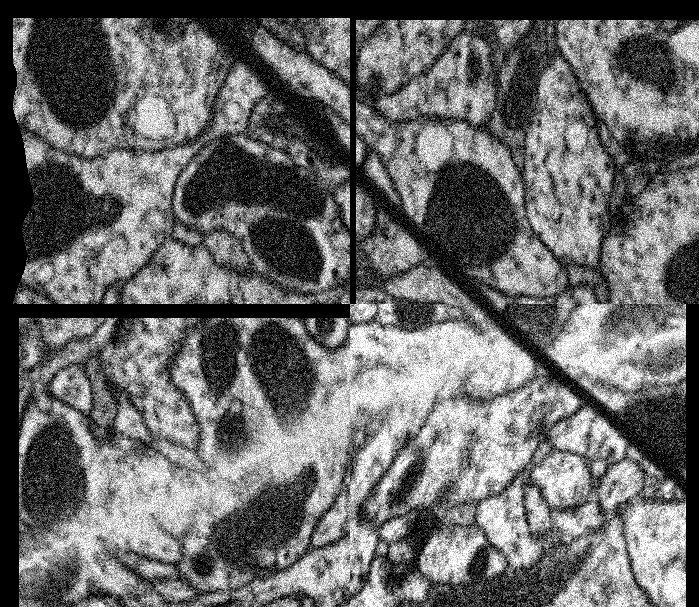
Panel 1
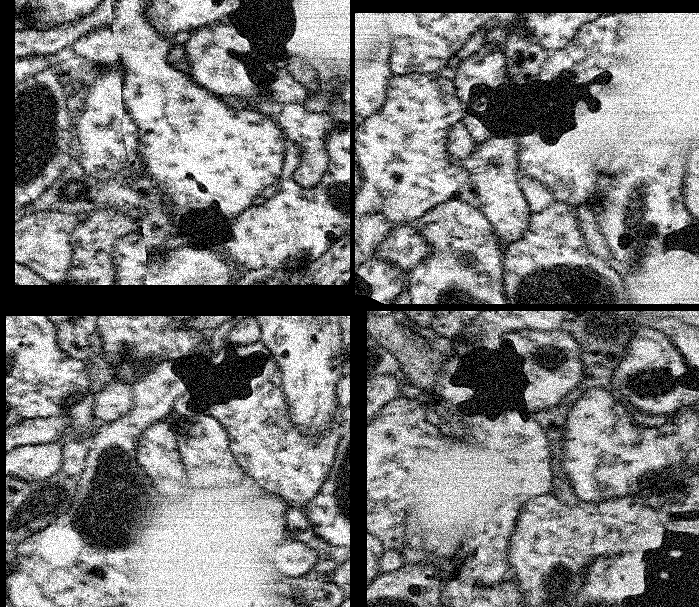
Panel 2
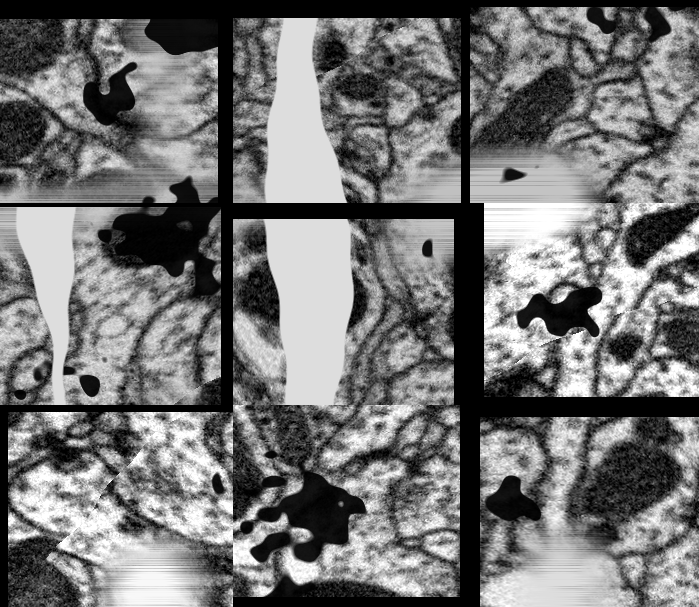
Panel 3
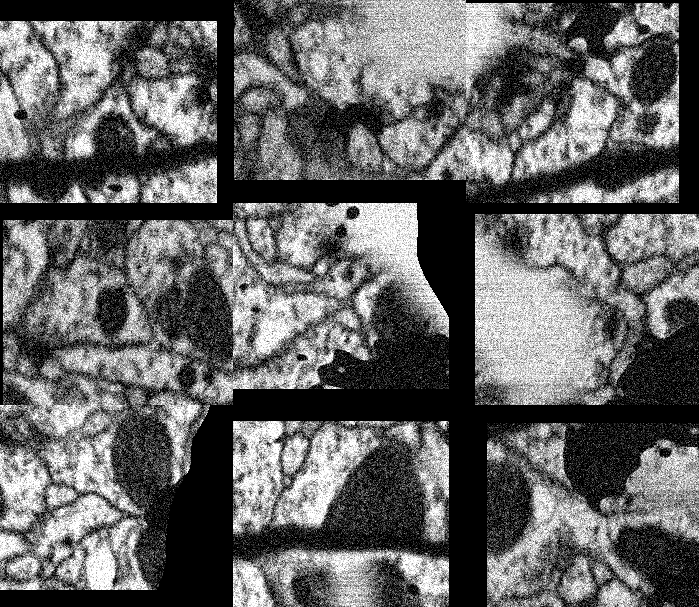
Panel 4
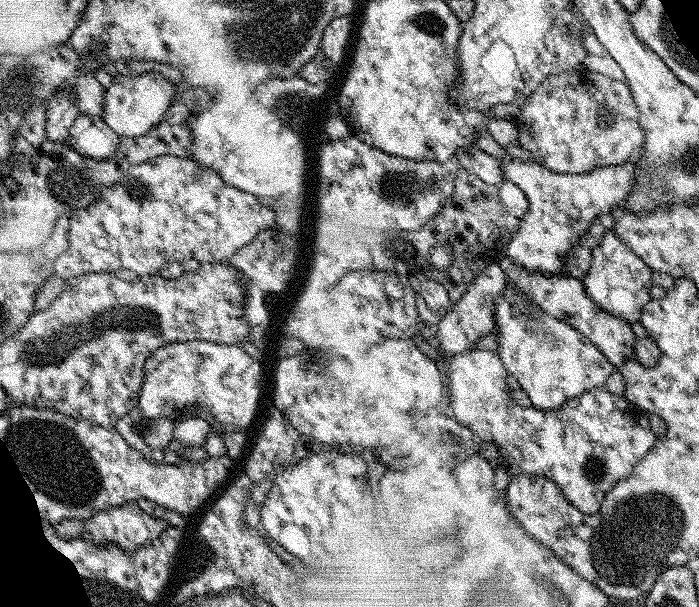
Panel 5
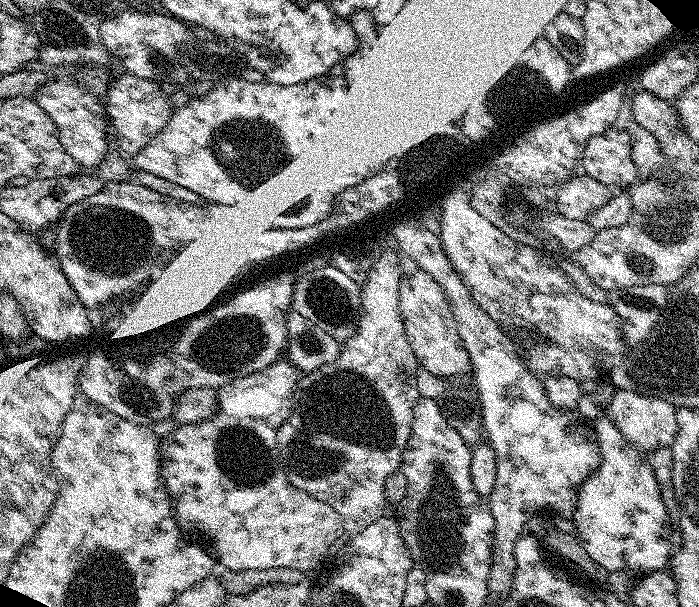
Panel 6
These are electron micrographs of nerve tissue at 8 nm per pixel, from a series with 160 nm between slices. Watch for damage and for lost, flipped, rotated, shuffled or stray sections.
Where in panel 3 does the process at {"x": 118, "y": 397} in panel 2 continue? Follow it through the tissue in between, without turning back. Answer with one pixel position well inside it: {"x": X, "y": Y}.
{"x": 572, "y": 130}

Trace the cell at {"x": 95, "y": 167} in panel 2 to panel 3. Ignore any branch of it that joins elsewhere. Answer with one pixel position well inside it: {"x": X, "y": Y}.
{"x": 168, "y": 387}

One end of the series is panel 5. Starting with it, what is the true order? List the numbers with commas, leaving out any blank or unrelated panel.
5, 2, 4, 3, 1, 6

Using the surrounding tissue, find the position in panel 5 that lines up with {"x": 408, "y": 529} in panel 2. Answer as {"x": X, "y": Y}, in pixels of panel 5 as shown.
{"x": 156, "y": 431}

